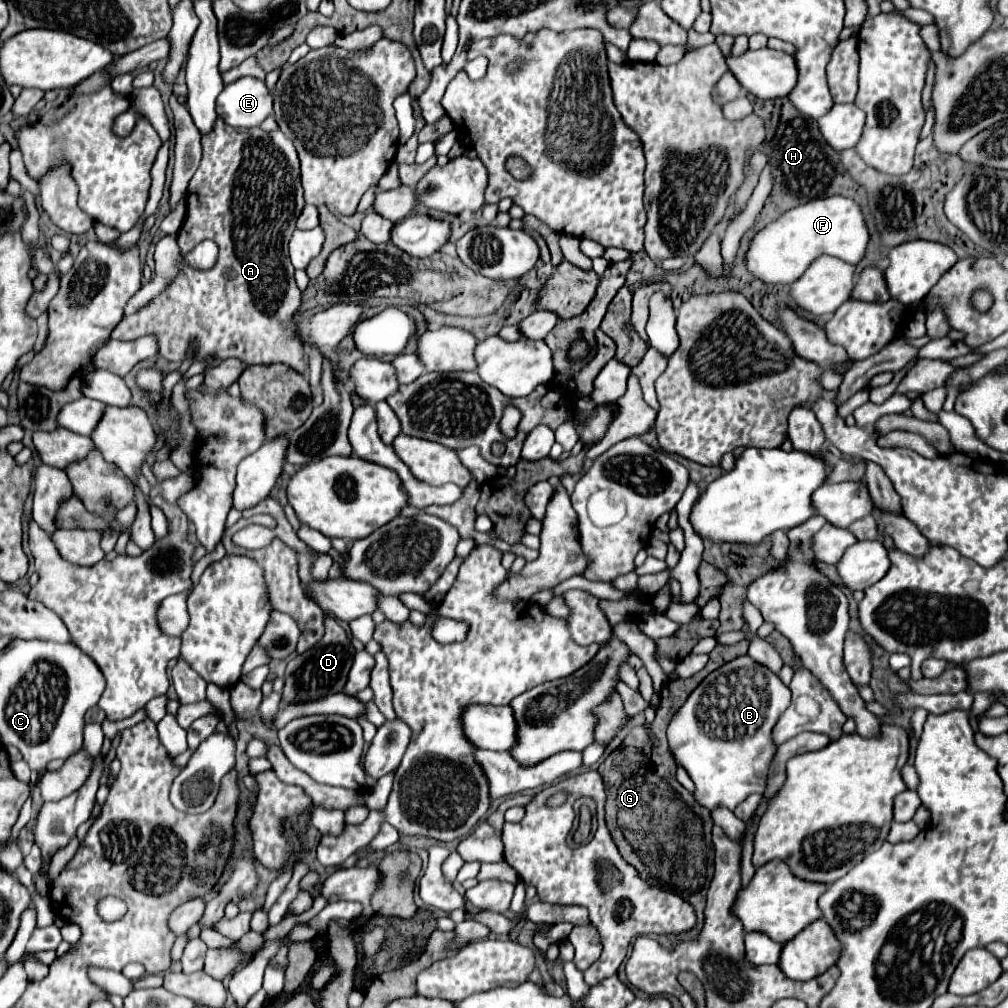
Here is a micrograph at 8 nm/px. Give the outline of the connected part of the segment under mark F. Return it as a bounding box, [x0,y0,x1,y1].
[745,198,869,284]

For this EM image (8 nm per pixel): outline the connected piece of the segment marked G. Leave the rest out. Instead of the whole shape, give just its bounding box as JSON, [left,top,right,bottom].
[599,640,749,949]

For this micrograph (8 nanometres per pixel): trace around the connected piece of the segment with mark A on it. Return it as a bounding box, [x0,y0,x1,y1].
[111,118,307,372]

